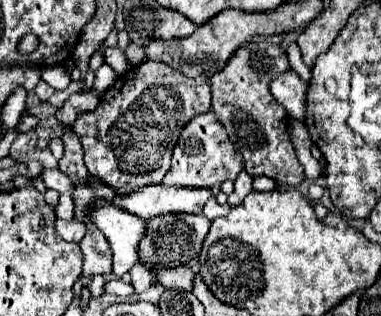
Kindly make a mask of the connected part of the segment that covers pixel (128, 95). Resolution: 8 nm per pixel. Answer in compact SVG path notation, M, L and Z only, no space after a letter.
M145 61L117 77L93 113L81 115L73 131L83 145L85 167L91 177L107 183L115 193L129 195L149 183L161 183L169 171L171 153L187 121L211 109L207 77L189 79L159 61Z

